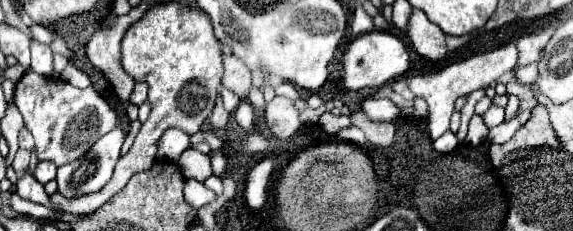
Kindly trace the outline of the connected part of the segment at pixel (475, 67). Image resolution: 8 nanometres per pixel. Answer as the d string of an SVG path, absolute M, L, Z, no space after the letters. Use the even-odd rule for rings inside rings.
M506 44L500 46L496 50L490 52L482 52L482 54L474 54L462 62L454 62L448 68L440 70L440 72L432 72L432 74L422 74L422 76L414 76L410 80L410 90L412 94L424 96L428 102L428 110L430 110L430 118L428 118L428 134L432 140L440 138L444 132L448 132L450 126L450 116L454 112L454 102L460 96L468 96L470 92L478 90L478 88L486 88L490 86L494 80L498 80L504 72L510 72L516 68L516 60L518 60L518 50L514 44Z

